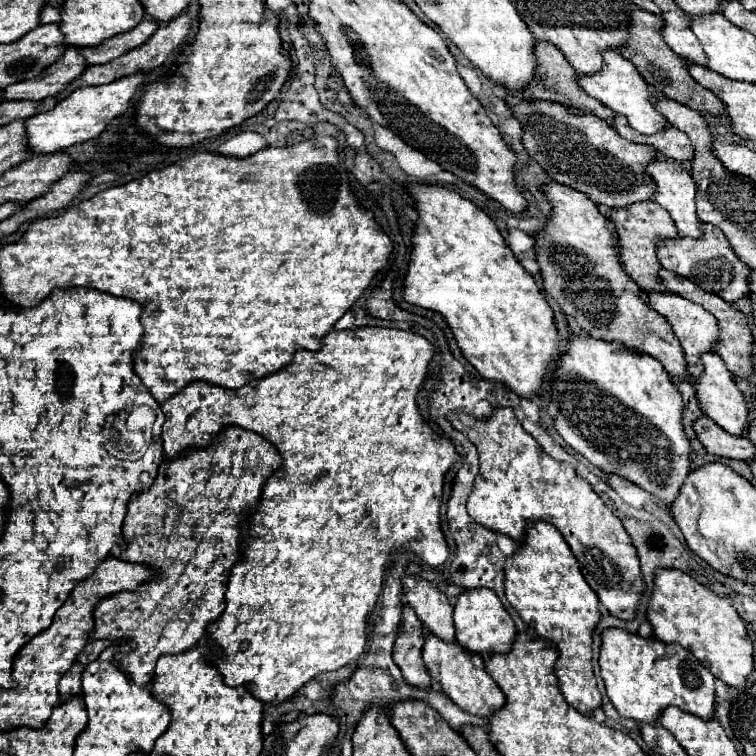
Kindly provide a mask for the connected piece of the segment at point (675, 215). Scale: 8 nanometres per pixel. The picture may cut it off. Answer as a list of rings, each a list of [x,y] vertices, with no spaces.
[[[658,158],[646,166],[646,172],[652,176],[656,190],[654,200],[670,214],[680,236],[698,238],[700,220],[696,216],[696,184],[684,166],[678,160]]]

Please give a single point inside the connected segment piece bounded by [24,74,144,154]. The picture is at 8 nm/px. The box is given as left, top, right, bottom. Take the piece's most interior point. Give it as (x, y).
(82, 116)

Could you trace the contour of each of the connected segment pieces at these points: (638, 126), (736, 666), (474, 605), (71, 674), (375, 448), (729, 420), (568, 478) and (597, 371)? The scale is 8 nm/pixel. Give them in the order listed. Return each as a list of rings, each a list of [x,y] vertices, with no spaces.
[[[604,50],[600,52],[604,58],[604,66],[600,72],[588,74],[588,76],[580,76],[578,78],[578,86],[592,98],[600,100],[604,106],[612,108],[616,114],[622,114],[628,118],[630,128],[634,128],[636,132],[642,134],[656,134],[660,128],[668,126],[668,122],[656,112],[656,108],[650,102],[650,88],[646,84],[646,80],[636,74],[636,68],[632,68],[632,64],[628,64],[628,60],[620,58],[618,52],[614,50]]]
[[[656,568],[646,616],[658,640],[678,642],[690,650],[724,684],[736,688],[746,684],[748,674],[754,670],[752,642],[746,634],[744,622],[726,598],[720,598],[682,570]]]
[[[474,588],[464,590],[454,604],[454,624],[456,624],[456,640],[460,646],[464,646],[470,652],[476,652],[484,658],[488,658],[494,652],[508,652],[514,644],[516,626],[510,618],[510,614],[504,610],[502,602],[490,588]]]
[[[74,664],[60,680],[60,696],[64,698],[72,698],[72,696],[80,696],[82,688],[80,688],[80,676],[82,676],[84,666]]]
[[[368,326],[368,328],[352,328],[352,330],[344,330],[344,332],[330,330],[330,332],[322,338],[322,348],[320,348],[320,350],[316,350],[316,352],[310,352],[310,350],[294,352],[292,360],[290,360],[282,370],[278,370],[278,372],[272,374],[272,376],[266,376],[264,380],[254,380],[252,384],[246,384],[244,388],[238,388],[236,392],[232,392],[232,390],[228,390],[228,388],[216,388],[214,384],[192,382],[192,384],[188,384],[188,388],[184,388],[184,392],[178,392],[176,396],[172,396],[172,398],[168,398],[168,400],[164,400],[164,402],[160,404],[160,408],[162,408],[164,416],[166,416],[166,422],[164,422],[164,426],[162,426],[162,444],[164,444],[164,456],[166,456],[166,460],[178,458],[180,452],[184,452],[184,450],[188,450],[188,448],[208,448],[208,444],[212,444],[212,440],[214,440],[220,432],[224,432],[226,428],[230,428],[230,426],[238,426],[238,428],[244,428],[244,430],[250,430],[250,432],[256,432],[256,434],[264,436],[264,440],[268,440],[268,442],[278,450],[278,454],[280,454],[280,458],[282,458],[280,468],[274,470],[272,476],[268,476],[268,482],[266,482],[264,488],[262,488],[260,502],[258,502],[258,506],[250,512],[252,516],[250,516],[250,520],[246,522],[248,528],[244,528],[244,532],[242,532],[242,544],[244,544],[244,546],[242,546],[240,560],[238,560],[236,566],[232,568],[234,576],[230,576],[230,582],[228,582],[228,590],[226,590],[226,610],[222,612],[222,616],[218,616],[218,618],[216,618],[212,624],[208,624],[208,628],[206,628],[206,642],[208,642],[210,646],[220,646],[220,652],[218,652],[218,654],[208,654],[208,656],[212,656],[212,666],[218,668],[218,672],[220,672],[222,678],[224,678],[224,684],[228,684],[228,686],[246,686],[248,692],[250,692],[252,696],[256,696],[260,702],[278,706],[280,702],[284,702],[284,700],[288,700],[290,696],[294,696],[306,682],[310,682],[312,678],[320,676],[322,672],[338,670],[338,668],[350,664],[352,660],[358,660],[358,658],[360,658],[360,654],[364,652],[364,644],[366,644],[366,622],[368,622],[368,614],[370,614],[370,612],[374,610],[374,606],[376,606],[378,594],[380,594],[380,590],[382,590],[382,578],[384,578],[386,566],[388,566],[390,560],[392,560],[392,554],[396,554],[396,552],[414,552],[416,556],[420,556],[420,558],[422,558],[426,564],[430,564],[430,566],[440,566],[440,564],[446,562],[446,558],[448,558],[448,546],[446,546],[446,540],[444,540],[444,534],[442,534],[442,528],[440,528],[440,498],[442,498],[444,474],[448,472],[448,468],[450,468],[456,460],[460,460],[460,456],[454,452],[454,446],[452,446],[452,442],[450,442],[448,438],[436,434],[436,432],[424,422],[424,418],[420,416],[418,406],[416,406],[416,394],[418,394],[418,390],[420,390],[422,382],[424,382],[424,376],[426,376],[428,362],[430,362],[432,354],[434,354],[432,344],[430,344],[426,338],[422,338],[422,336],[414,334],[414,332],[404,332],[404,330],[394,330],[394,328],[370,328],[370,326]]]
[[[714,352],[700,354],[700,360],[704,364],[704,372],[692,384],[692,388],[696,390],[696,400],[700,404],[700,410],[708,418],[712,418],[720,428],[724,428],[726,432],[740,436],[744,432],[744,428],[746,428],[746,416],[748,416],[744,396],[740,396],[740,390],[736,388],[736,384],[732,380],[732,374],[728,372],[728,368],[724,368],[724,362]]]
[[[496,406],[490,418],[474,418],[474,416],[464,414],[464,412],[450,412],[446,418],[478,450],[480,472],[474,480],[474,488],[472,488],[472,492],[468,496],[468,502],[466,502],[468,514],[478,524],[486,526],[488,530],[502,532],[502,534],[510,536],[512,540],[516,540],[516,542],[524,540],[526,524],[532,522],[532,520],[546,520],[546,522],[554,524],[560,530],[560,534],[564,536],[564,540],[568,542],[576,560],[580,560],[580,572],[584,574],[584,580],[588,582],[588,586],[596,592],[602,606],[612,616],[616,616],[620,620],[632,620],[634,612],[638,608],[638,602],[642,598],[642,590],[644,590],[644,580],[642,580],[636,548],[634,548],[628,532],[624,532],[624,526],[622,526],[620,518],[614,516],[608,510],[608,506],[602,502],[602,498],[576,472],[576,468],[548,456],[538,446],[538,442],[520,426],[512,408]]]
[[[568,334],[568,340],[570,346],[550,372],[550,398],[558,408],[554,428],[570,448],[600,470],[618,474],[638,484],[664,504],[672,504],[686,474],[692,470],[692,462],[690,442],[682,428],[682,396],[672,384],[668,372],[656,362],[656,358],[624,348],[622,344],[612,344],[588,334]]]

